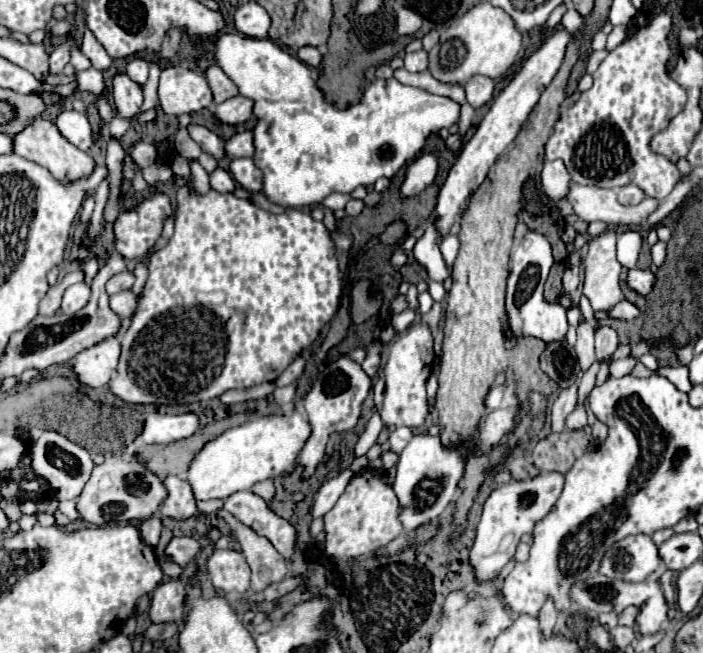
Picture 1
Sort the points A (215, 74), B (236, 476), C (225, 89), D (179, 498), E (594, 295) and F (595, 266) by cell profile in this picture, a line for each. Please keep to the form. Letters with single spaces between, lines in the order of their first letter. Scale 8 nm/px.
A C
B
D
E F

